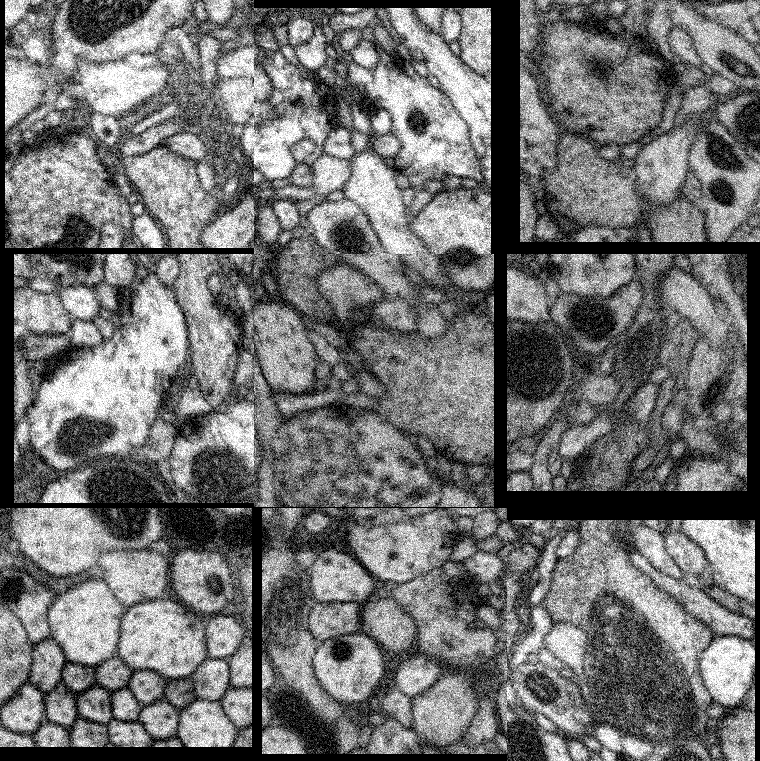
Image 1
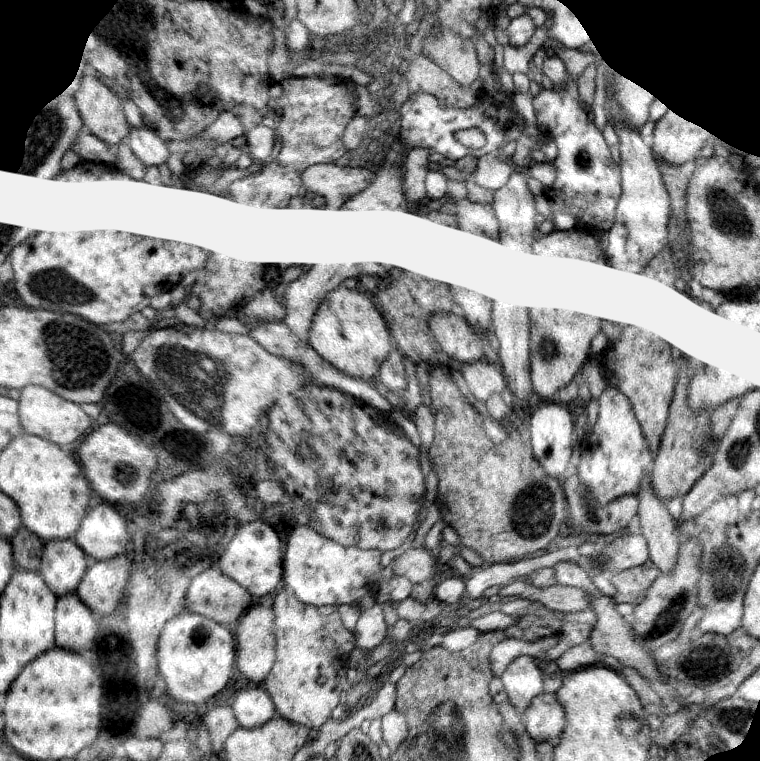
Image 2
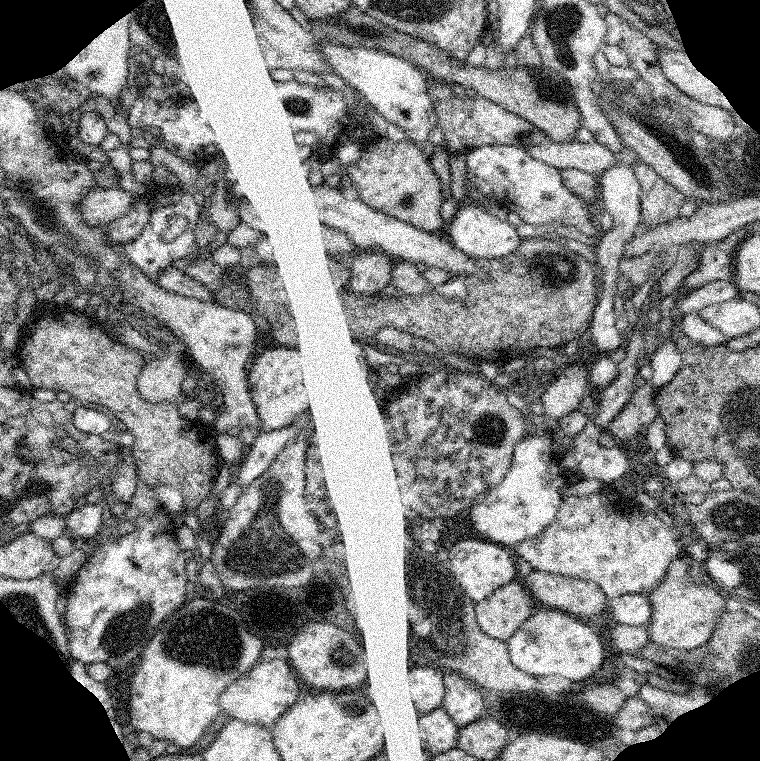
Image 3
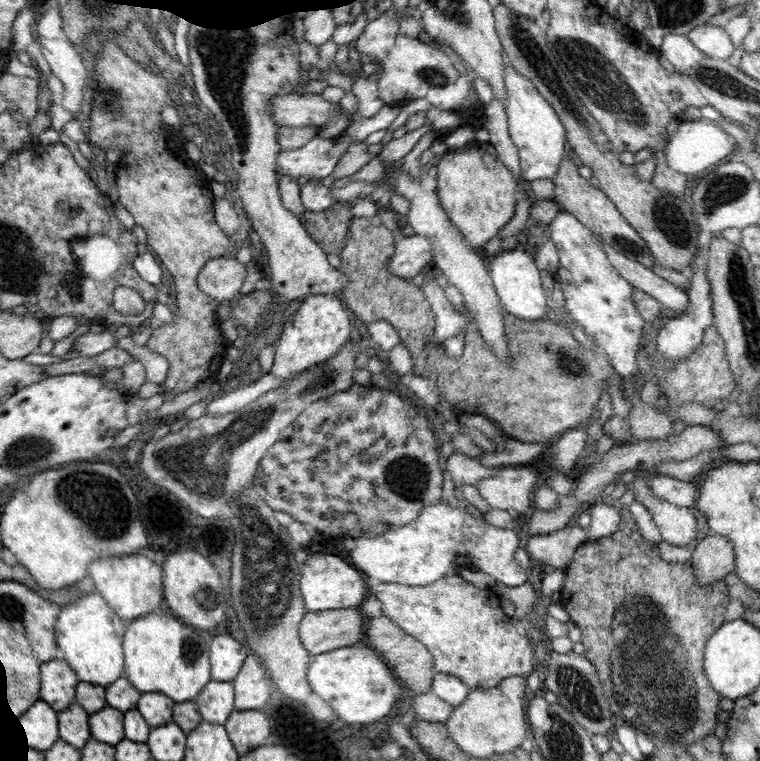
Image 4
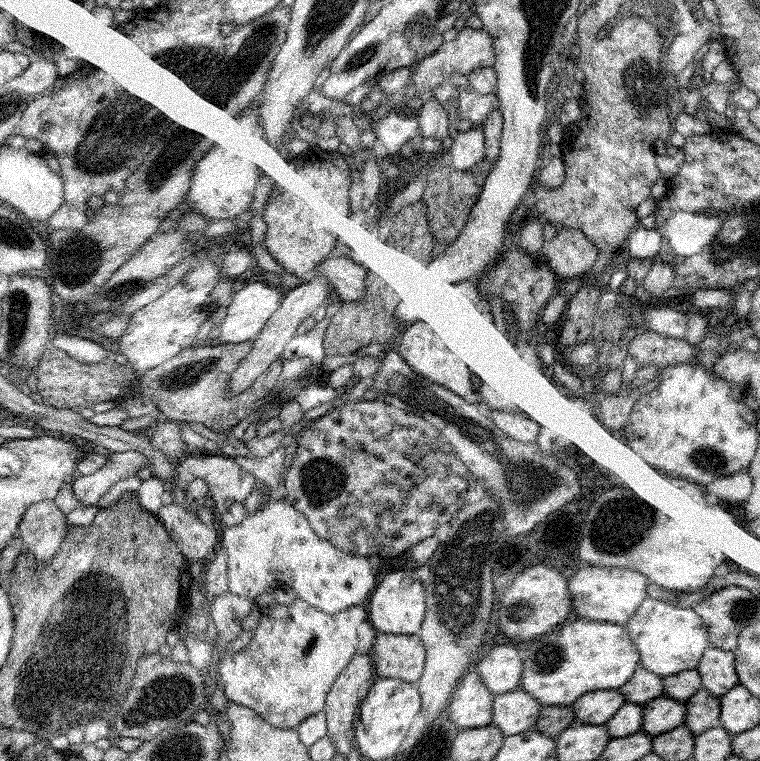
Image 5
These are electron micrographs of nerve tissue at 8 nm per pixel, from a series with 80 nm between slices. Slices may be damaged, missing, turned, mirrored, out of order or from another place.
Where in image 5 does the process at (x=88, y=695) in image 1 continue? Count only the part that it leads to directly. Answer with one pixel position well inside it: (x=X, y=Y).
(x=662, y=716)

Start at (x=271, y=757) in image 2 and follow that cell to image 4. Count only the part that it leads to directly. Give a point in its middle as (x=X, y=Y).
(x=492, y=722)

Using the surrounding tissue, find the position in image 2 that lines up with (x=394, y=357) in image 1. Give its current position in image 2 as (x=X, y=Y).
(x=453, y=410)

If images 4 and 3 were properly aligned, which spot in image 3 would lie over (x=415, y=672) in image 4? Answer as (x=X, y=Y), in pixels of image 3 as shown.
(x=597, y=612)

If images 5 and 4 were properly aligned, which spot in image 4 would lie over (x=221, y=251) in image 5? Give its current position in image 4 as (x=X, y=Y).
(x=550, y=214)

